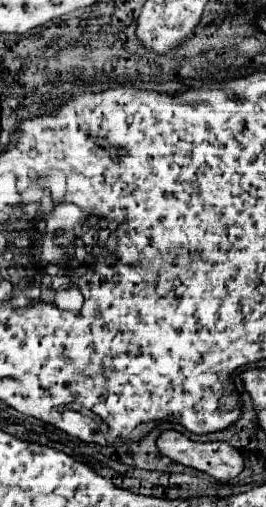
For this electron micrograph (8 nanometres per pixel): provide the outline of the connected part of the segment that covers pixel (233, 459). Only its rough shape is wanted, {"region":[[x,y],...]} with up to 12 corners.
{"region":[[180,431],[156,445],[172,461],[228,483],[244,469],[228,443],[196,443]]}

